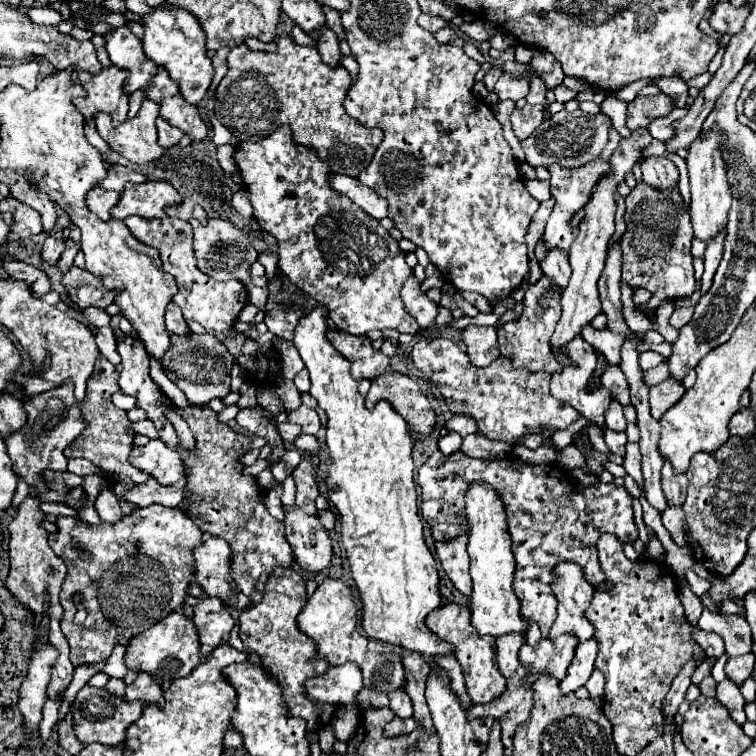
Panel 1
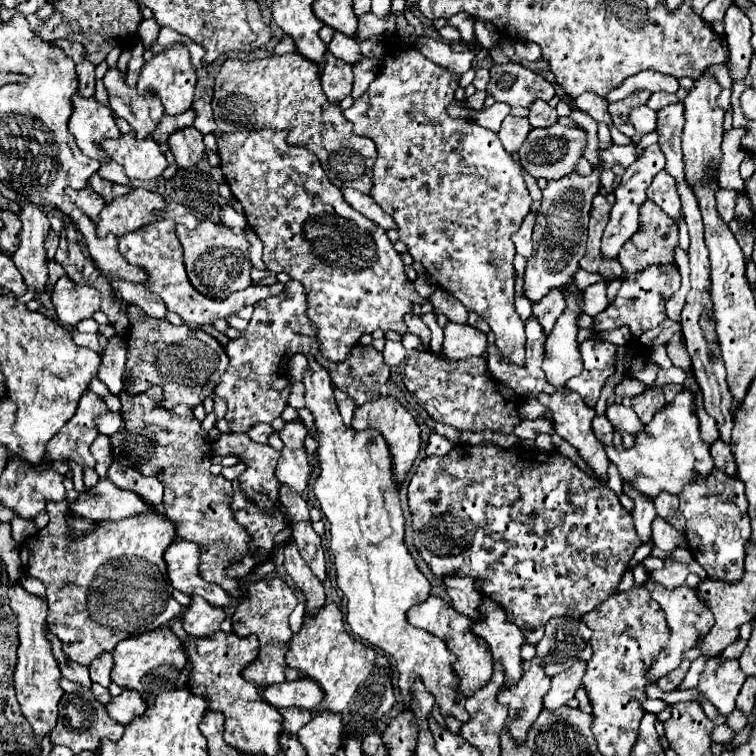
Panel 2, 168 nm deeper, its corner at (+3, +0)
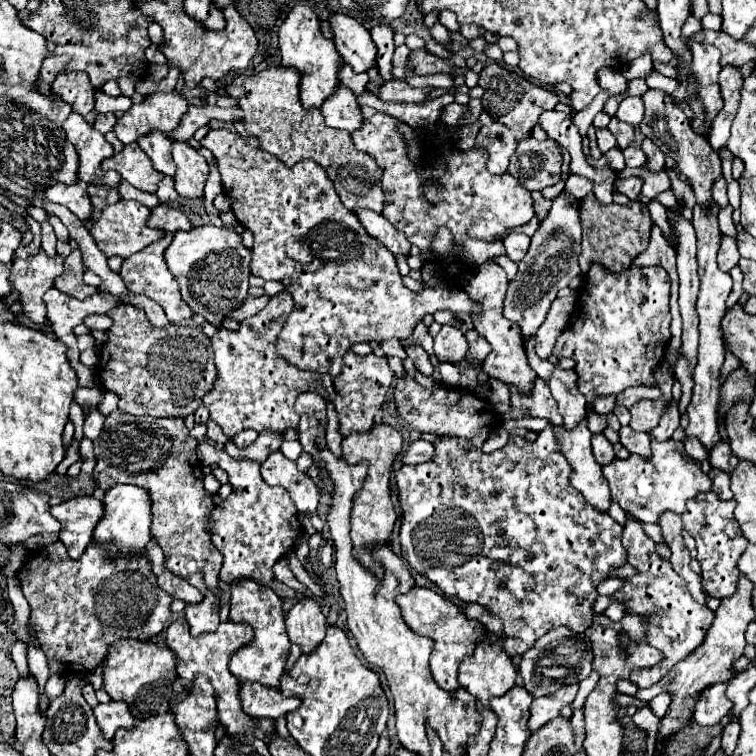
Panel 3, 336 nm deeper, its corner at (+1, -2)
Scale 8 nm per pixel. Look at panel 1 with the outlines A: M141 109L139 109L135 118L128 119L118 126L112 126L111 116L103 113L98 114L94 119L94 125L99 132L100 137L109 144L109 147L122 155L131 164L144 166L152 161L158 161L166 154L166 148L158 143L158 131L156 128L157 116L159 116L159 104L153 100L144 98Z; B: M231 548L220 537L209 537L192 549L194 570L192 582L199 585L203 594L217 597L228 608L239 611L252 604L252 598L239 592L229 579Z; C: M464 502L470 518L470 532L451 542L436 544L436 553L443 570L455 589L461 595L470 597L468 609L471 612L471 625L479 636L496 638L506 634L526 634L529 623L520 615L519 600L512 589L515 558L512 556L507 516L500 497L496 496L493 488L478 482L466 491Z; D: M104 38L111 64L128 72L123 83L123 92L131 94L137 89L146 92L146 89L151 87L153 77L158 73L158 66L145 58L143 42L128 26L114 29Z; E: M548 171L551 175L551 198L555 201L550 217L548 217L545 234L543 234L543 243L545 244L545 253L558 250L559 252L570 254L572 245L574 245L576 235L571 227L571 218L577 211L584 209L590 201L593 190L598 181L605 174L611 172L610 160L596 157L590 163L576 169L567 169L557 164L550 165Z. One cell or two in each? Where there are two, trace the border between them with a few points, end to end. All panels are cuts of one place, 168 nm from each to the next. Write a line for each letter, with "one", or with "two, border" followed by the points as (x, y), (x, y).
A: one
B: one
C: two, border (468, 534), (466, 551), (469, 557), (470, 597)
D: one
E: one

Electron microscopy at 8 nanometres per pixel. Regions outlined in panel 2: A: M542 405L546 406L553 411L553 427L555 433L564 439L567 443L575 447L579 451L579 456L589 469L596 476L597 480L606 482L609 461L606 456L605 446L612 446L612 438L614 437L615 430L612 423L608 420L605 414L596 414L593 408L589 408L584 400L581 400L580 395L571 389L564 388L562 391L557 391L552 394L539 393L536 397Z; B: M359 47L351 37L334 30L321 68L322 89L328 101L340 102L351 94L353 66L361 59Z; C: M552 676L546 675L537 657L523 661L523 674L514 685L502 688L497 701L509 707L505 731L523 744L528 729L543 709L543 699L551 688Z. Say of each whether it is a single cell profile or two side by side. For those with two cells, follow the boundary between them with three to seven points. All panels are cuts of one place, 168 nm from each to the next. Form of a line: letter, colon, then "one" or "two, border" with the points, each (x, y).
A: two, border (597, 414), (591, 420), (591, 428), (595, 436), (605, 445)
B: two, border (327, 52), (329, 51), (334, 56), (338, 56), (352, 66)
C: one

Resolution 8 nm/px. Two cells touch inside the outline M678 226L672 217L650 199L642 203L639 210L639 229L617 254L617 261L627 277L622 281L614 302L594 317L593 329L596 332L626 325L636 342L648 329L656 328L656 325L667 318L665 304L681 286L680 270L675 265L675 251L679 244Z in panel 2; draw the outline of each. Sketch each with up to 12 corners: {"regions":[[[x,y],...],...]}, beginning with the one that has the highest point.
{"regions":[[[647,199],[617,261],[623,274],[675,264],[679,225]],[[675,264],[622,281],[594,317],[605,332],[626,325],[636,342],[667,318],[680,290]]]}

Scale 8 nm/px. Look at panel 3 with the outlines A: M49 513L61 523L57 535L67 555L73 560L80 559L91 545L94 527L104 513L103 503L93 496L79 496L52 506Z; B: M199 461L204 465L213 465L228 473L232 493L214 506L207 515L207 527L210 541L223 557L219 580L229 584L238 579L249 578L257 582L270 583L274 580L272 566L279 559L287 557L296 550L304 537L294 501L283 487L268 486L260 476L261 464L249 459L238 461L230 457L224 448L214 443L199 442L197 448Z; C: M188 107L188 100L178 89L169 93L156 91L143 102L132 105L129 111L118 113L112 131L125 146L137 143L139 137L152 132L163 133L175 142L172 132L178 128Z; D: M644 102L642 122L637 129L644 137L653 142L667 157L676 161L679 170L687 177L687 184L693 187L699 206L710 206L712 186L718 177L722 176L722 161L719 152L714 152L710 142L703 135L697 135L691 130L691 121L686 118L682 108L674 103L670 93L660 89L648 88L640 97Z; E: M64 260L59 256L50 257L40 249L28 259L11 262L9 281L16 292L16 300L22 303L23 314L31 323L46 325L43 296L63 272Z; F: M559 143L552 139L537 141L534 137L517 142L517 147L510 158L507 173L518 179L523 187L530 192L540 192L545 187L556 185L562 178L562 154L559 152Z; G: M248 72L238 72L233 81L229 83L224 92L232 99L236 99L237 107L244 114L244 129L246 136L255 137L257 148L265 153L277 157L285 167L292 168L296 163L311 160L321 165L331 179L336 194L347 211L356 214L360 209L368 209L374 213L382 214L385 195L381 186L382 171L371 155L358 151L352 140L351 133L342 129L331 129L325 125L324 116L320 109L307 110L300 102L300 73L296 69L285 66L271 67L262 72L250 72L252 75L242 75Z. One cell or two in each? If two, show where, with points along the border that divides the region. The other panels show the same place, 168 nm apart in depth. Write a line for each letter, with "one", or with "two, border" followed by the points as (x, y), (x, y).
A: one
B: one
C: one
D: one
E: one
F: one
G: one

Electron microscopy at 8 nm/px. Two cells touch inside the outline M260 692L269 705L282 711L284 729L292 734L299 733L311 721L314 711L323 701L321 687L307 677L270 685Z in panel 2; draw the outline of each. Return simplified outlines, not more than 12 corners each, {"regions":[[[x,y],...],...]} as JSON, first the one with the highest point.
{"regions":[[[307,677],[260,692],[269,705],[314,712],[321,687]],[[283,708],[284,729],[297,734],[314,712]]]}

